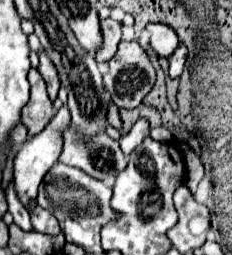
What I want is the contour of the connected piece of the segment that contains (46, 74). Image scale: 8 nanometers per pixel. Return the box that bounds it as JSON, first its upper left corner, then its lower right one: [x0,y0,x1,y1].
[39,52,59,100]

